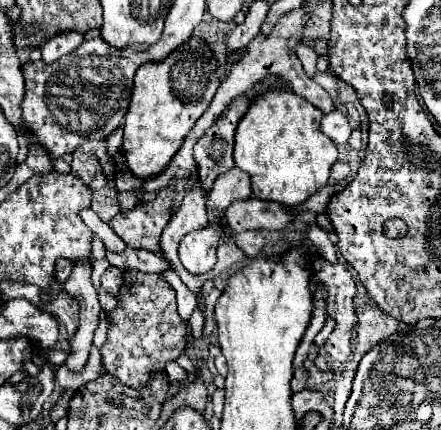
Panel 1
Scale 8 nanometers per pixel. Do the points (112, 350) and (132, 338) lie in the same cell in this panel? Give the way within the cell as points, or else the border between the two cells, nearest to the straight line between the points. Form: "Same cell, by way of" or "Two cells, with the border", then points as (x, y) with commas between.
Same cell, by way of (118, 343)

